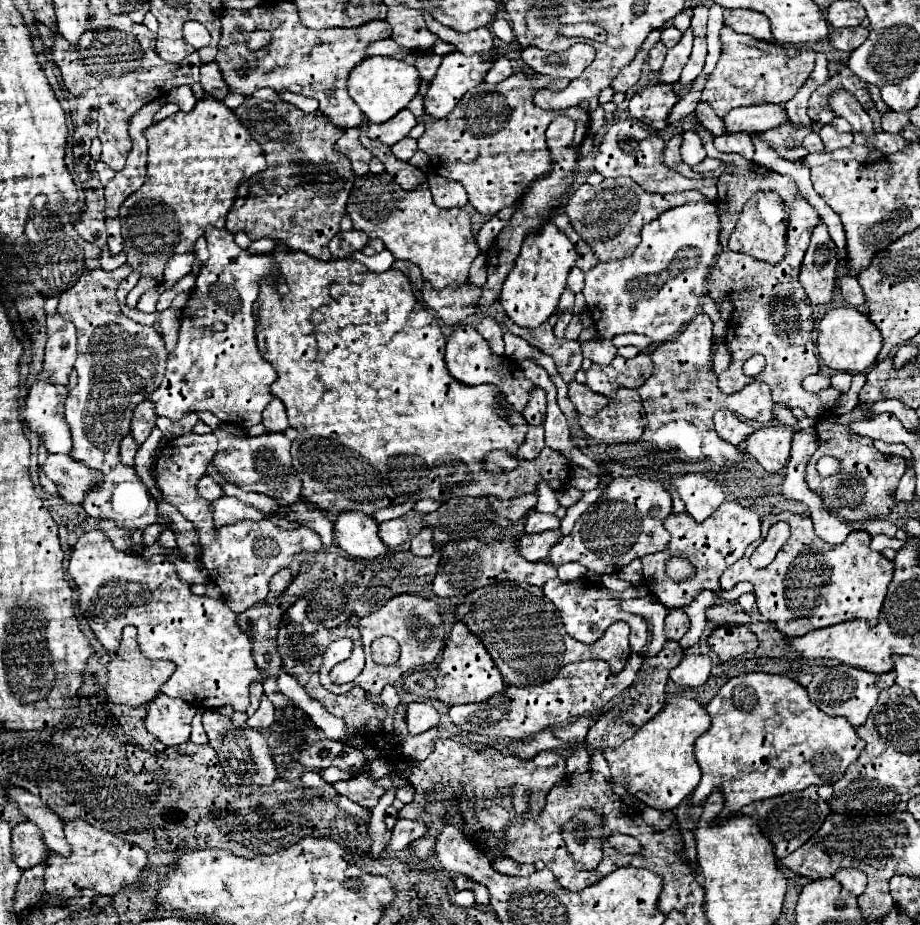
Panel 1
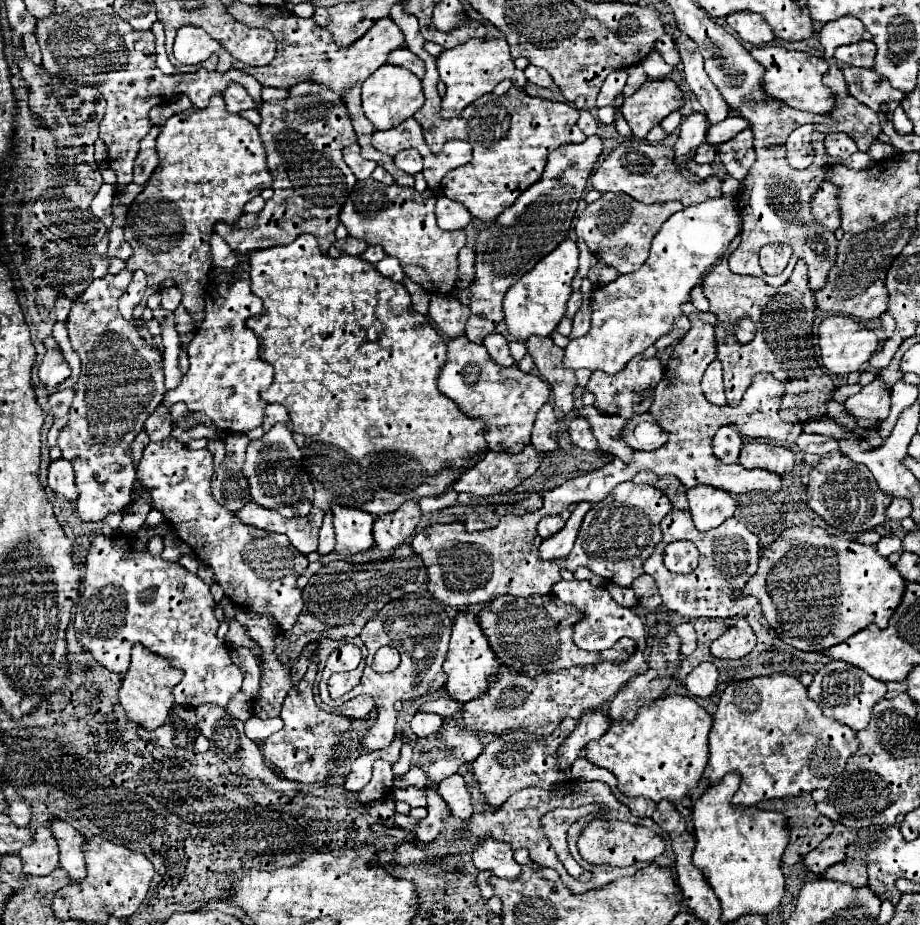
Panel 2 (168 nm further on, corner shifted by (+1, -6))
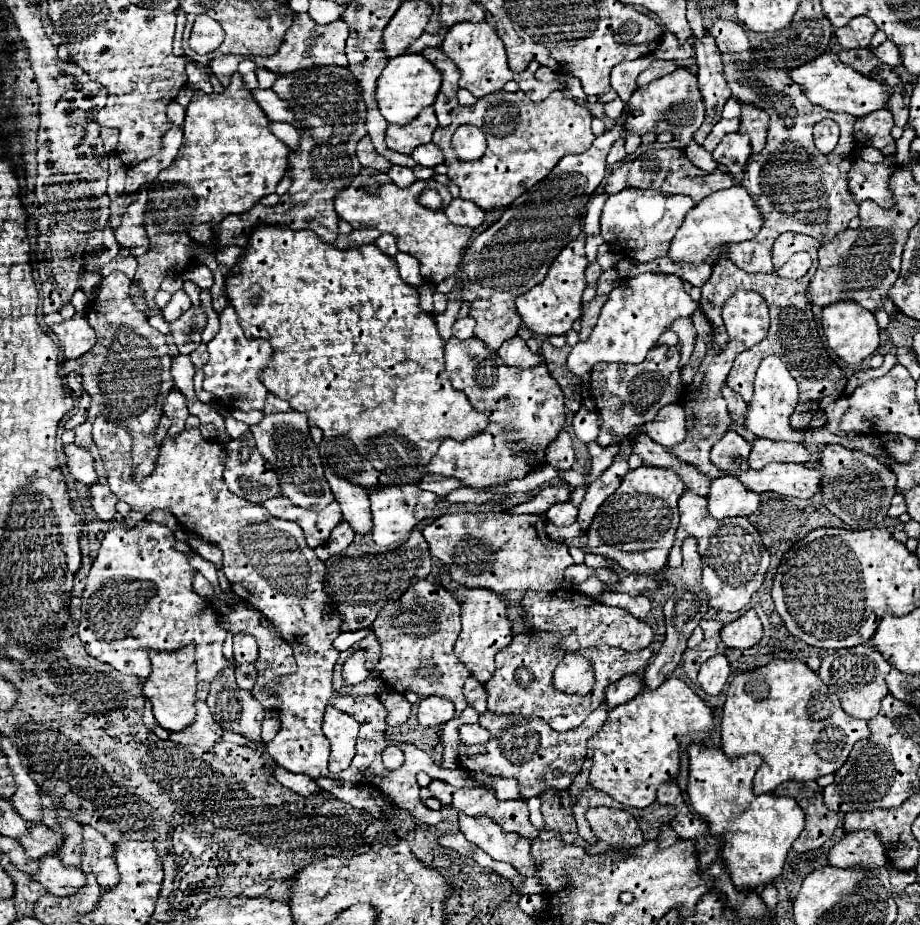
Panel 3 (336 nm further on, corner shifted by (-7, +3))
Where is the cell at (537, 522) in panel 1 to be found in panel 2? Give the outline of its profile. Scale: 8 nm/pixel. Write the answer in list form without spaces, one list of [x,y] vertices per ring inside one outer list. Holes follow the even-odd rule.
[[[547,516],[547,518],[541,518],[541,522],[537,526],[537,534],[541,538],[549,538],[549,536],[557,534],[563,526],[565,526],[565,520],[561,516]]]

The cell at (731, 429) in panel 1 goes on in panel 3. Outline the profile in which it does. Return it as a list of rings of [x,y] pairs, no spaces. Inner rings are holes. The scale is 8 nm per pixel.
[[[727,431],[723,439],[719,439],[711,449],[711,461],[717,465],[717,469],[735,473],[735,471],[747,471],[747,457],[749,457],[751,445],[735,431]]]

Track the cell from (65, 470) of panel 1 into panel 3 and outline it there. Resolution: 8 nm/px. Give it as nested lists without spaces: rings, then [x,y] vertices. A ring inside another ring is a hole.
[[[75,443],[65,445],[65,455],[69,463],[69,471],[77,481],[83,481],[85,485],[93,485],[97,481],[97,473],[93,467],[93,455]]]

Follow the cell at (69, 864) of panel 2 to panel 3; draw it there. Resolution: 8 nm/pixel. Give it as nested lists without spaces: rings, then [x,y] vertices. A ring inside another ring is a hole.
[[[85,825],[83,827],[83,863],[85,873],[93,873],[101,887],[113,887],[119,881],[117,863],[113,861],[113,843],[109,843],[99,831]]]

